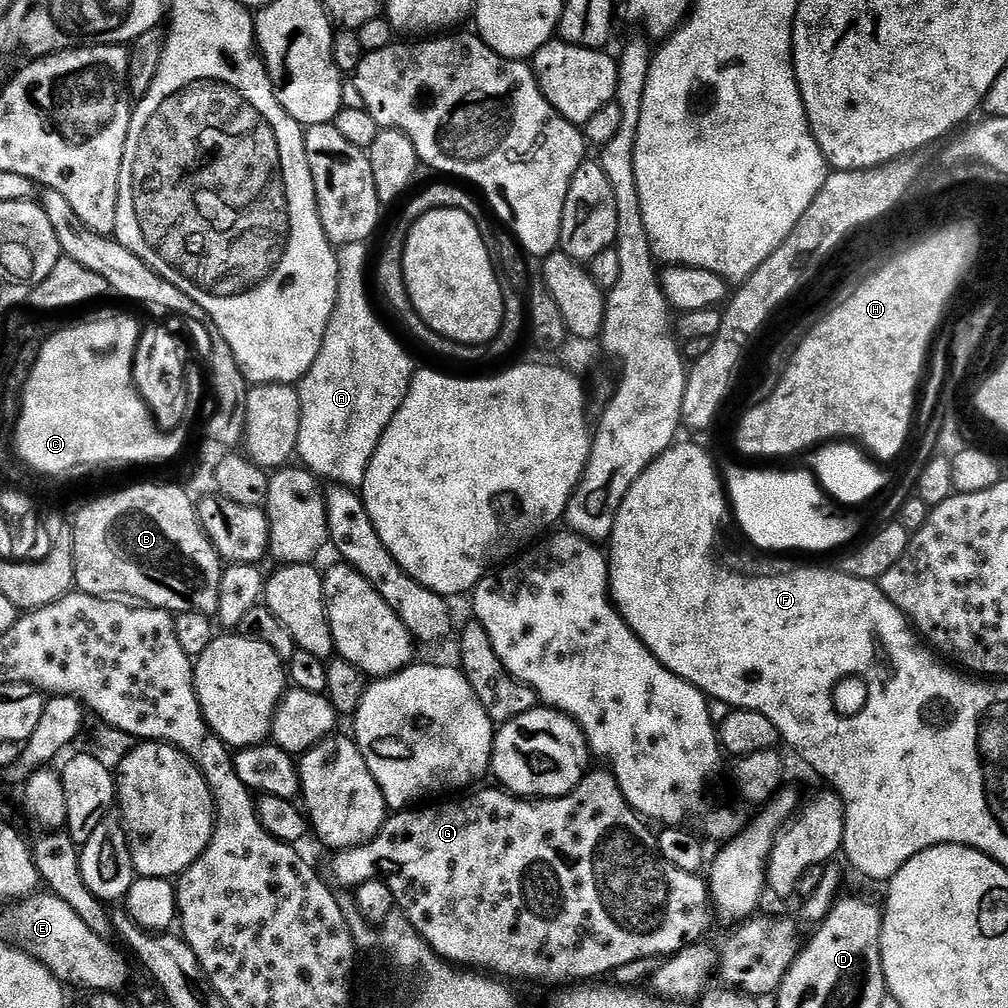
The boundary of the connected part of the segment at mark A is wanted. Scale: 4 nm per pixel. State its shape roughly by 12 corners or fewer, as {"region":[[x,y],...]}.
{"region":[[339,249],[332,316],[298,381],[295,455],[359,489],[414,367]]}

